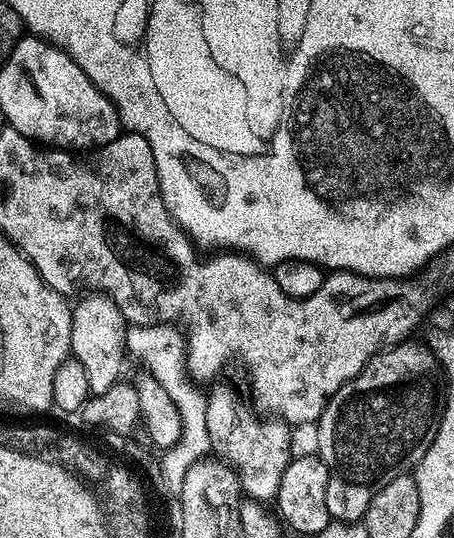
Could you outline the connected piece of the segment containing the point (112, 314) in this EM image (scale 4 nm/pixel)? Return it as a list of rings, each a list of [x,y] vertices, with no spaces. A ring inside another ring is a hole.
[[[87,292],[78,299],[79,303],[74,303],[73,309],[71,311],[71,354],[78,359],[79,363],[83,368],[85,368],[85,377],[89,379],[89,388],[92,394],[104,394],[109,392],[109,388],[113,388],[113,384],[120,381],[121,375],[119,374],[123,370],[123,358],[125,359],[125,351],[127,349],[127,327],[129,325],[127,318],[121,312],[121,308],[117,308],[117,304],[108,294],[105,292]]]

